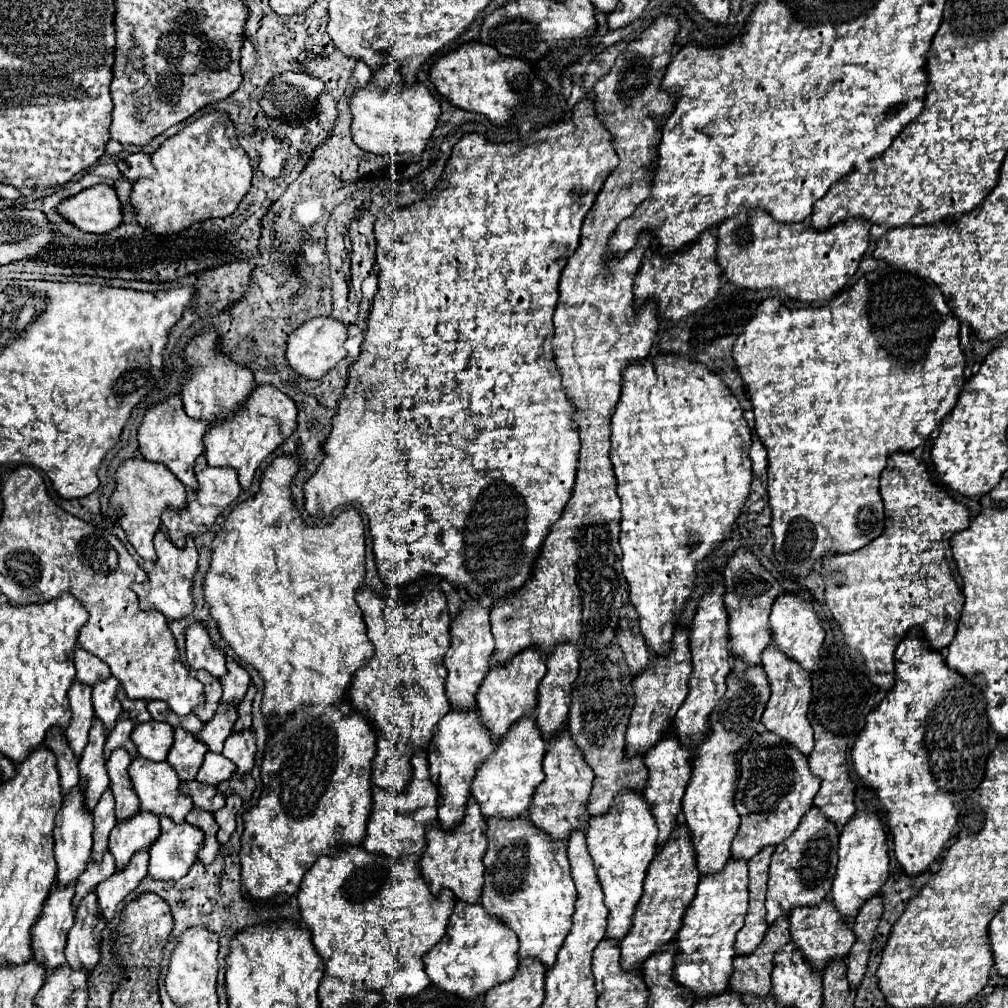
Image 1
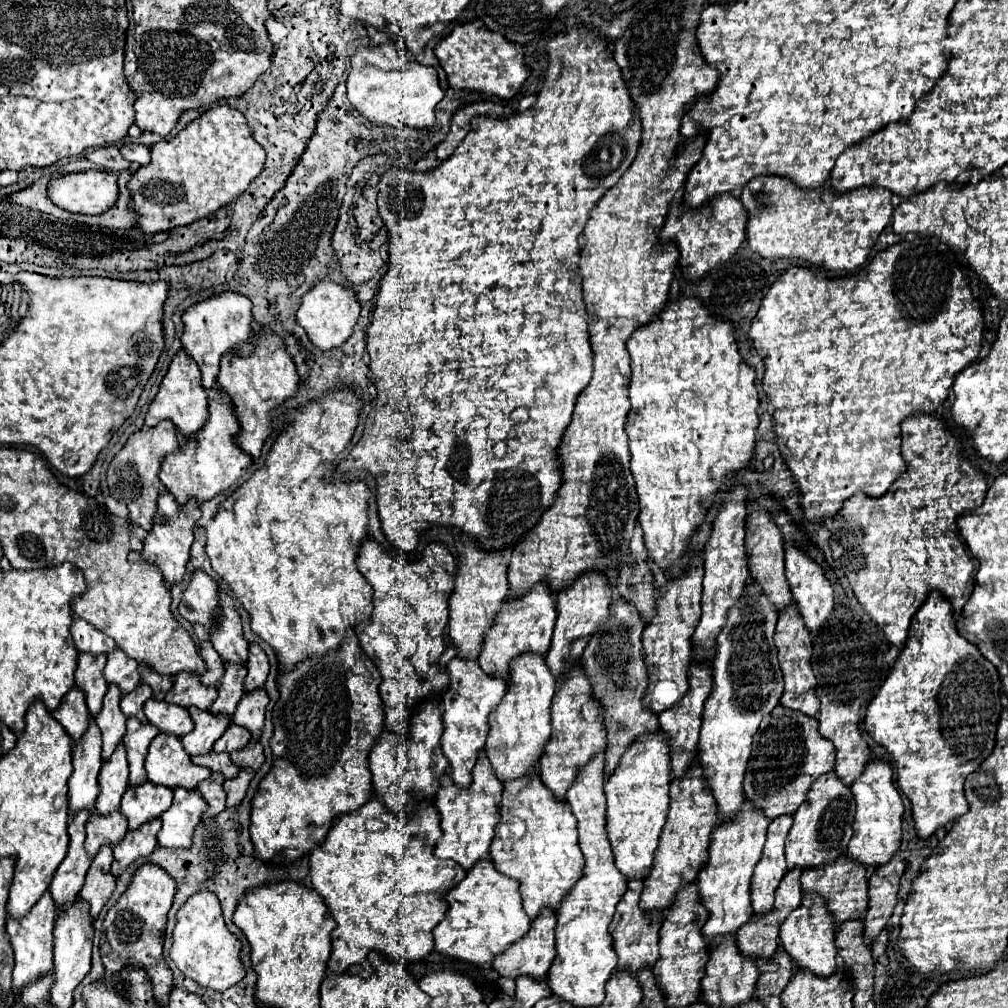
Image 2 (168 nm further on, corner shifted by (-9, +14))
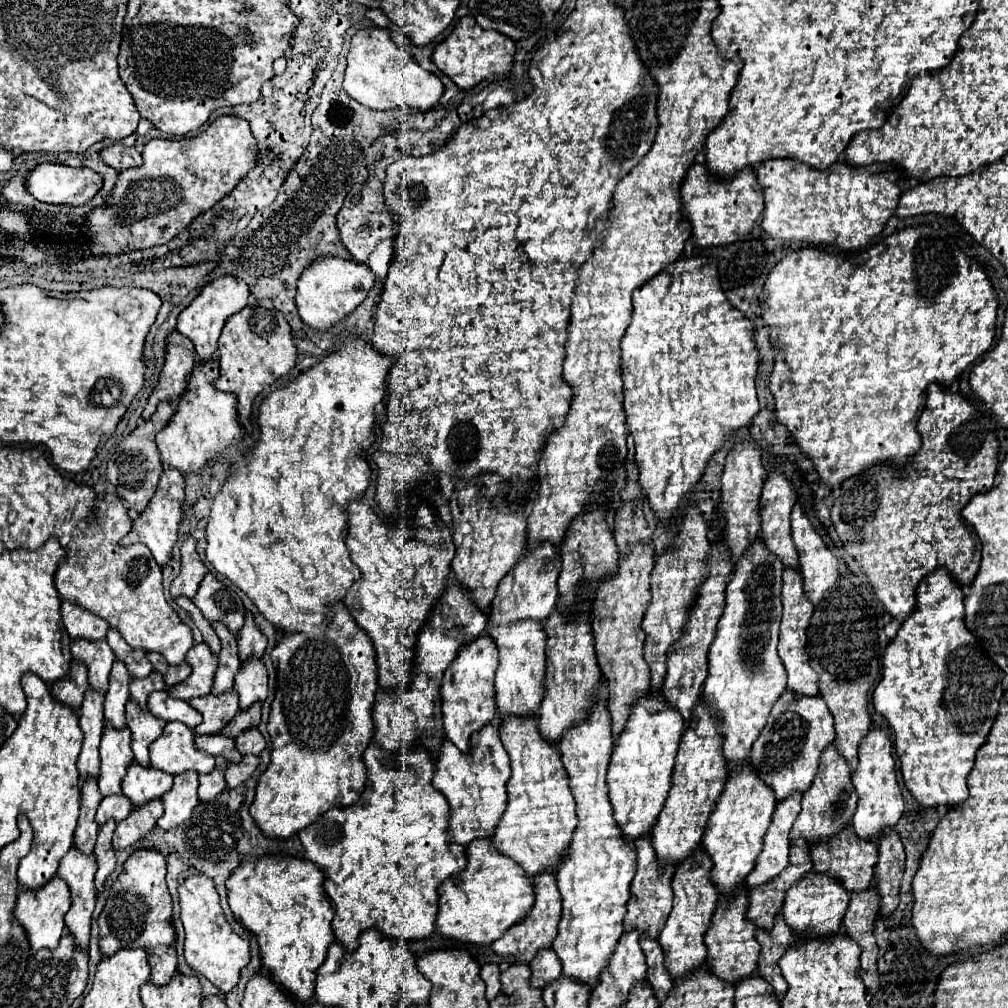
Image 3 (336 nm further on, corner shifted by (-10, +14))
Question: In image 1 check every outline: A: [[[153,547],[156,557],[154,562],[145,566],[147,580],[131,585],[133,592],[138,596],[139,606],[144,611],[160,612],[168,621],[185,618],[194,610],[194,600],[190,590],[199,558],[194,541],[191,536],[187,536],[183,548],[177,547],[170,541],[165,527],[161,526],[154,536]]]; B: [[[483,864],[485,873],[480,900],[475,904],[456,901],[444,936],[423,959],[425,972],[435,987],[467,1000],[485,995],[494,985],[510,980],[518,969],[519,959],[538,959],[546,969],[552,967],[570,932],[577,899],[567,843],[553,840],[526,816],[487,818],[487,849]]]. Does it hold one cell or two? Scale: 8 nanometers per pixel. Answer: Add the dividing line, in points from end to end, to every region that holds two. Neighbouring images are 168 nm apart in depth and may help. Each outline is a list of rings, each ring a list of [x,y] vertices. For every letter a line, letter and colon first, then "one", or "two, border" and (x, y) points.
A: one
B: two, border (478, 901), (486, 910), (501, 919), (514, 932), (518, 940), (517, 956), (519, 958)

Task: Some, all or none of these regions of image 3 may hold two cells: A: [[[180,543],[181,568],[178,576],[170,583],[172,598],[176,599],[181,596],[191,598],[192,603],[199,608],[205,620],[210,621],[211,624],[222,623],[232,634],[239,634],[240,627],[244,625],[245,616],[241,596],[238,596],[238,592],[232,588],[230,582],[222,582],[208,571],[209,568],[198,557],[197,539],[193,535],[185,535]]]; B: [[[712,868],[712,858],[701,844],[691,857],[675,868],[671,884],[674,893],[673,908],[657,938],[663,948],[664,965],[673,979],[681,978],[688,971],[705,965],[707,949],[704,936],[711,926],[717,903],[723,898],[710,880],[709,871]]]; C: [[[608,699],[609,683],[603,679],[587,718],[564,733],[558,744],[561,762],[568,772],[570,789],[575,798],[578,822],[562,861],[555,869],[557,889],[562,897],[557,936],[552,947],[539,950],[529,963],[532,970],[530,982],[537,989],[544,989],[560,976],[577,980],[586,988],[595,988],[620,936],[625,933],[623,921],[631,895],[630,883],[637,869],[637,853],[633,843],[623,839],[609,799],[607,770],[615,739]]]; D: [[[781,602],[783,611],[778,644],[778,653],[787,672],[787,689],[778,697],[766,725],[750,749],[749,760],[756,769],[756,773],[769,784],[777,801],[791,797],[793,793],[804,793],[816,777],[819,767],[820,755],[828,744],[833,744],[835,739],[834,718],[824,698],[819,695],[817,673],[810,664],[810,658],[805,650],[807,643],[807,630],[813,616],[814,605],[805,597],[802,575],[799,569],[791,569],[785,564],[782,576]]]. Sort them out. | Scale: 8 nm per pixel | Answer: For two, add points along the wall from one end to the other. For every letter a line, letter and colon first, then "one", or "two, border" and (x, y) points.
A: two, border (208, 572), (203, 576), (192, 599)
B: one
C: two, border (550, 947), (555, 951), (556, 956), (560, 960), (563, 975)
D: two, border (787, 689), (809, 696), (818, 695)

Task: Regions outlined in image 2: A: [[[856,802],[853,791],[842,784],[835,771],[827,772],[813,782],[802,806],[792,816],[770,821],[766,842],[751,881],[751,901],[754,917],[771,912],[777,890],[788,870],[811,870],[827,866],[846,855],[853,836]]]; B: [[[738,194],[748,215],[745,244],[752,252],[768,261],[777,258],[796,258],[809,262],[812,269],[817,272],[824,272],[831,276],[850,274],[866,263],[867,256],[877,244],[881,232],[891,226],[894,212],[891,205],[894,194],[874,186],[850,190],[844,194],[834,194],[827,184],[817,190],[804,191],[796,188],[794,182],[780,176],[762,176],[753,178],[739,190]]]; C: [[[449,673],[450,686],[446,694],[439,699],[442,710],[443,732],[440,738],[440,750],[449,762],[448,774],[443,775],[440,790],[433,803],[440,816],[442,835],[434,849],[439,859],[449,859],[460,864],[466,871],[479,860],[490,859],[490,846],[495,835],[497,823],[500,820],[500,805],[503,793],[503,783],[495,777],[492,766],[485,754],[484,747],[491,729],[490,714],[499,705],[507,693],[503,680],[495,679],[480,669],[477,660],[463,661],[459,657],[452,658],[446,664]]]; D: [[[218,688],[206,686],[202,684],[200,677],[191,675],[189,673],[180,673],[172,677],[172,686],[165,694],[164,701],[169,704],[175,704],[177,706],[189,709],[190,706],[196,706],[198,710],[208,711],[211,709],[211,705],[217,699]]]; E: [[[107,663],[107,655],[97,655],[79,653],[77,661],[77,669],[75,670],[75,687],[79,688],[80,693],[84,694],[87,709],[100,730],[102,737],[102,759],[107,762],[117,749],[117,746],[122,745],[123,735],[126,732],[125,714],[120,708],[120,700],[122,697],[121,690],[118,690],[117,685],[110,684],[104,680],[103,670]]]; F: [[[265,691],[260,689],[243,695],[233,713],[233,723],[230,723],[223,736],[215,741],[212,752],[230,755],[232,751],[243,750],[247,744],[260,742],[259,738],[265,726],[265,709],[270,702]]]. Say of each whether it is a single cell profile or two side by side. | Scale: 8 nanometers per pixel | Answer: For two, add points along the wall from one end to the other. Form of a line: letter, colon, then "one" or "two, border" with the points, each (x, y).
A: two, border (791, 816), (792, 824), (788, 829), (783, 844), (783, 852), (788, 869)
B: one
C: two, border (483, 751), (471, 770), (471, 780), (466, 788), (459, 788), (449, 774)
D: one
E: two, border (108, 685), (102, 697), (101, 709), (95, 717)
F: two, border (233, 723), (241, 725), (250, 734), (250, 742)

